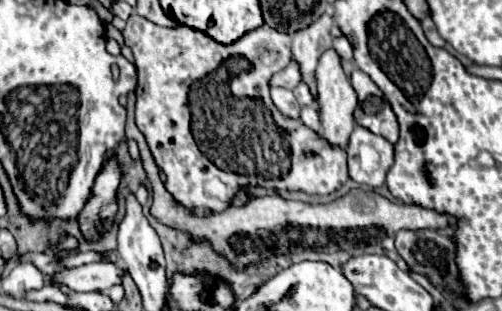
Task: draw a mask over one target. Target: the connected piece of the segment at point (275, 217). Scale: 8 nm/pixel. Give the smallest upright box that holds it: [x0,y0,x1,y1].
[125,94,455,270]

